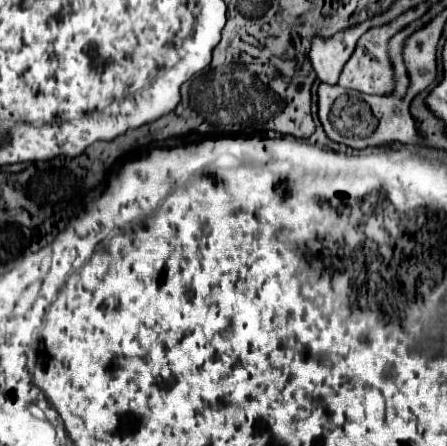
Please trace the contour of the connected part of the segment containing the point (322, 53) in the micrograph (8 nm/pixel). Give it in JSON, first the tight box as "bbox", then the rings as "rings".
{"bbox":[310,21,372,85],"rings":[[[366,21],[362,25],[348,29],[348,31],[340,31],[330,39],[320,39],[320,37],[312,39],[310,61],[312,61],[312,67],[322,83],[330,83],[330,85],[338,83],[346,59],[350,59],[358,39],[370,27],[372,27],[370,21]]]}

